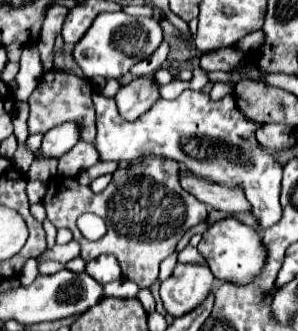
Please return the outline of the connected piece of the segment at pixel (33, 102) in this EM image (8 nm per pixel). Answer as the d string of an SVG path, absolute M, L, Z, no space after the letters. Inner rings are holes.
M51 69L49 73L43 73L39 87L29 97L31 115L27 121L29 135L35 133L47 133L49 129L61 125L61 123L77 123L81 127L79 141L95 143L97 127L95 127L95 105L93 105L93 85L85 81L83 77L77 77L73 73Z

